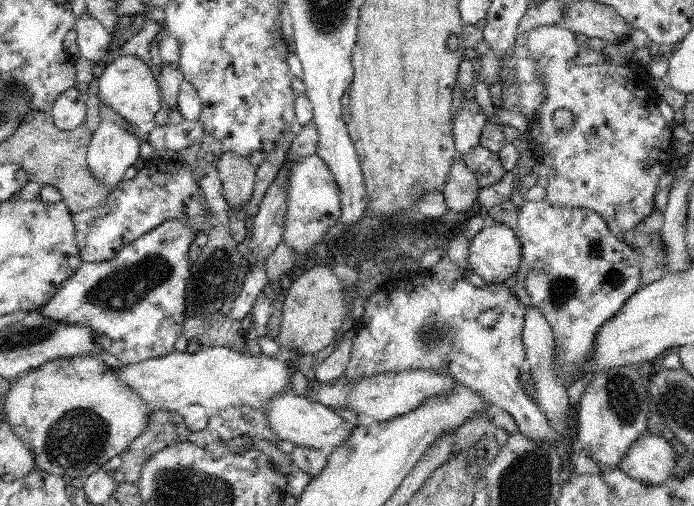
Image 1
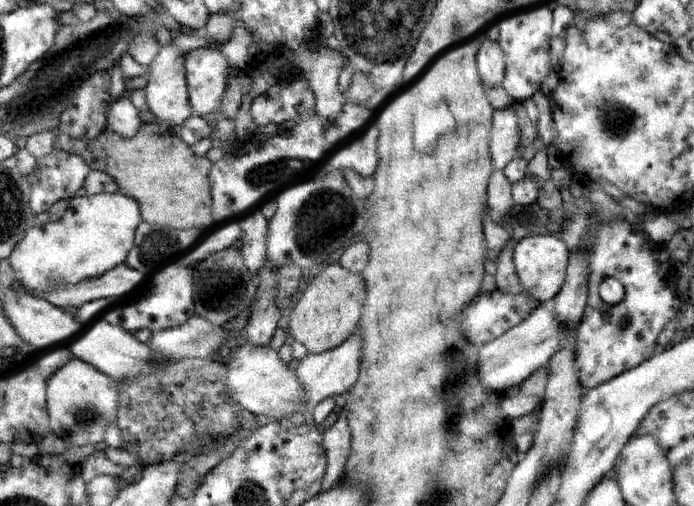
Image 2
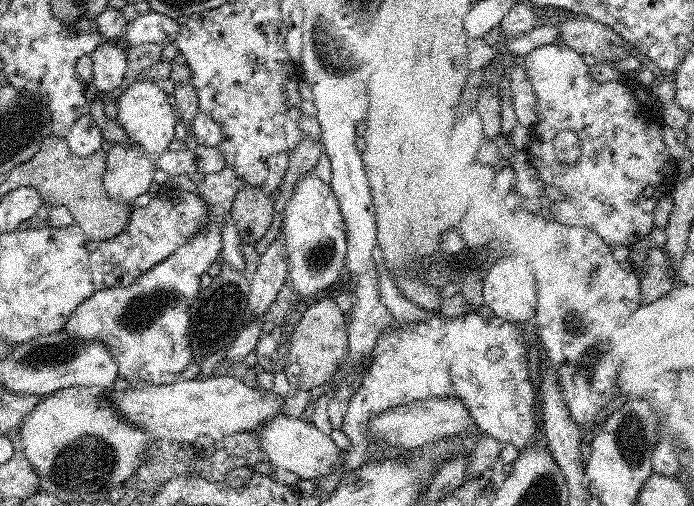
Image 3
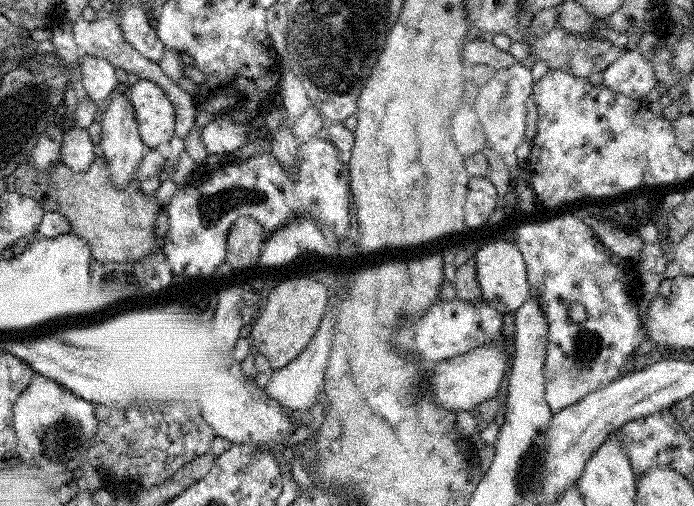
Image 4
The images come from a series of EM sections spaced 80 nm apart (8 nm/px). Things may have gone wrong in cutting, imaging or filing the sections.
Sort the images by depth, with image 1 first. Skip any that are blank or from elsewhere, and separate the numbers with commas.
1, 3, 4, 2

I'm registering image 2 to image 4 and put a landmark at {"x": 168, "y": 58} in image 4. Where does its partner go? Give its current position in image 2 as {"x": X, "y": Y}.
{"x": 215, "y": 28}

